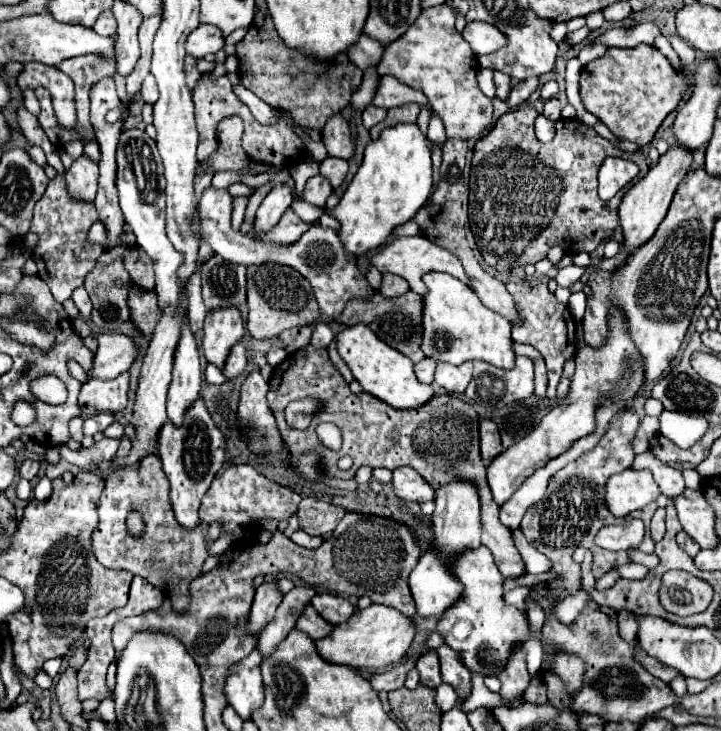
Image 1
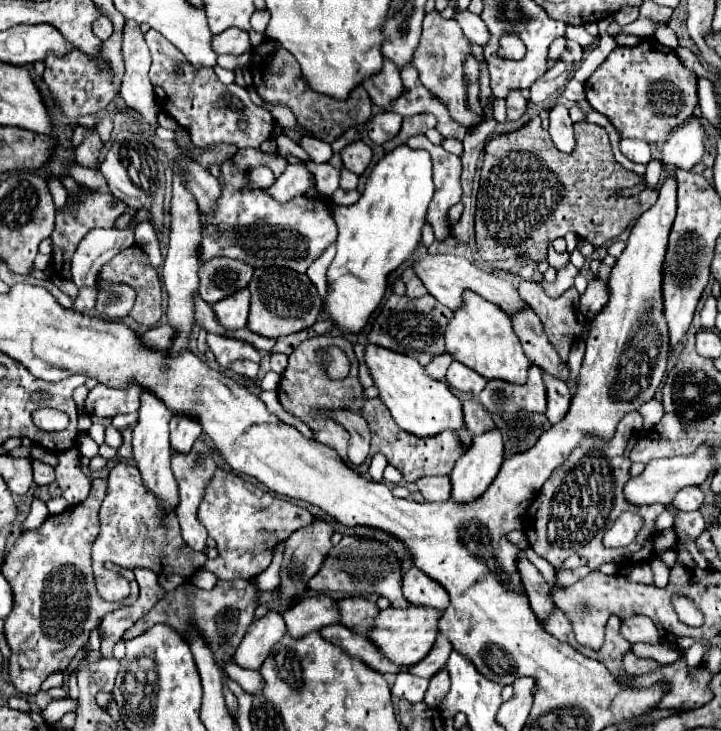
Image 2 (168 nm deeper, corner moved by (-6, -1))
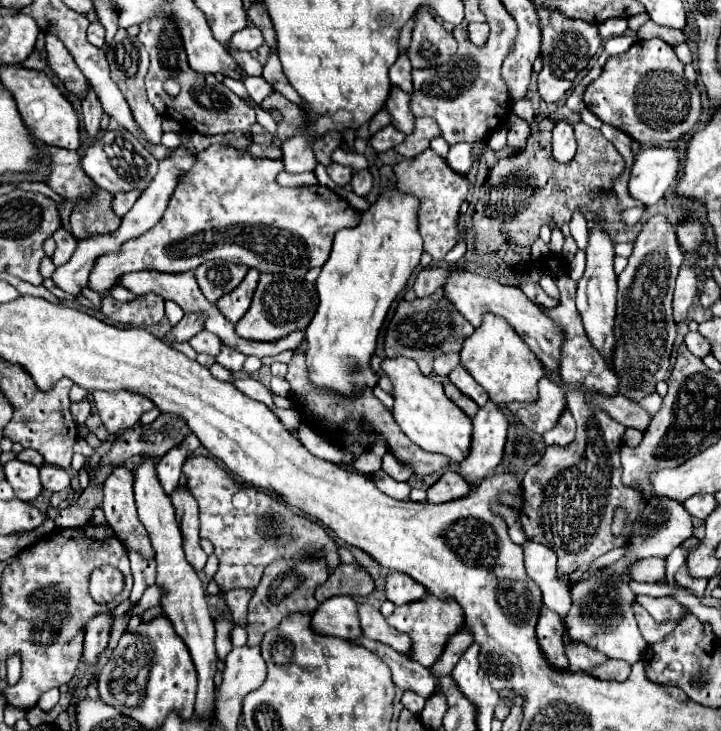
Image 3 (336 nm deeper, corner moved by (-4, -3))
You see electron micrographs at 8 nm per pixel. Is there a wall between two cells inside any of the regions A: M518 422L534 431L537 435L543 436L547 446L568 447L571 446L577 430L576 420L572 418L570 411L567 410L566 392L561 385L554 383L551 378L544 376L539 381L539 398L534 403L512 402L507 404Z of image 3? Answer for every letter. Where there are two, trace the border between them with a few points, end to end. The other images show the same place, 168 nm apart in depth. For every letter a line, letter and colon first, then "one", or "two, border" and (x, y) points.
A: two, border (567, 410), (555, 424), (543, 435)

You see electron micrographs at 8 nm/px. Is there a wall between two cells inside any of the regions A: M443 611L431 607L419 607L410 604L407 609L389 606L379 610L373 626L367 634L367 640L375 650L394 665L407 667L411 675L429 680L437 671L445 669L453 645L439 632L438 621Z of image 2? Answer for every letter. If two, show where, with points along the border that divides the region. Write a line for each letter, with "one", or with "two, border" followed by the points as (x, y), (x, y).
A: two, border (439, 632), (425, 655), (407, 668)

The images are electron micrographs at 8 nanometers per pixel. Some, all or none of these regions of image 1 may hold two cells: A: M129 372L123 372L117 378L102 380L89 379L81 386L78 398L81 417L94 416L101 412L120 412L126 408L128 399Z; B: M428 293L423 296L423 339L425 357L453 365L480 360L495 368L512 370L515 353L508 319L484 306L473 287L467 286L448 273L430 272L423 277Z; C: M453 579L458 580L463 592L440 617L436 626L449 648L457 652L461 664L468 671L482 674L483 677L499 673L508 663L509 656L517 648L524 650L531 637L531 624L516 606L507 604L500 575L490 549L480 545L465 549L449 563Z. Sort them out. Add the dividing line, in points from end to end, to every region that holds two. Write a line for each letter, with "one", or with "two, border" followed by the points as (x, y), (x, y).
A: one
B: one
C: one

